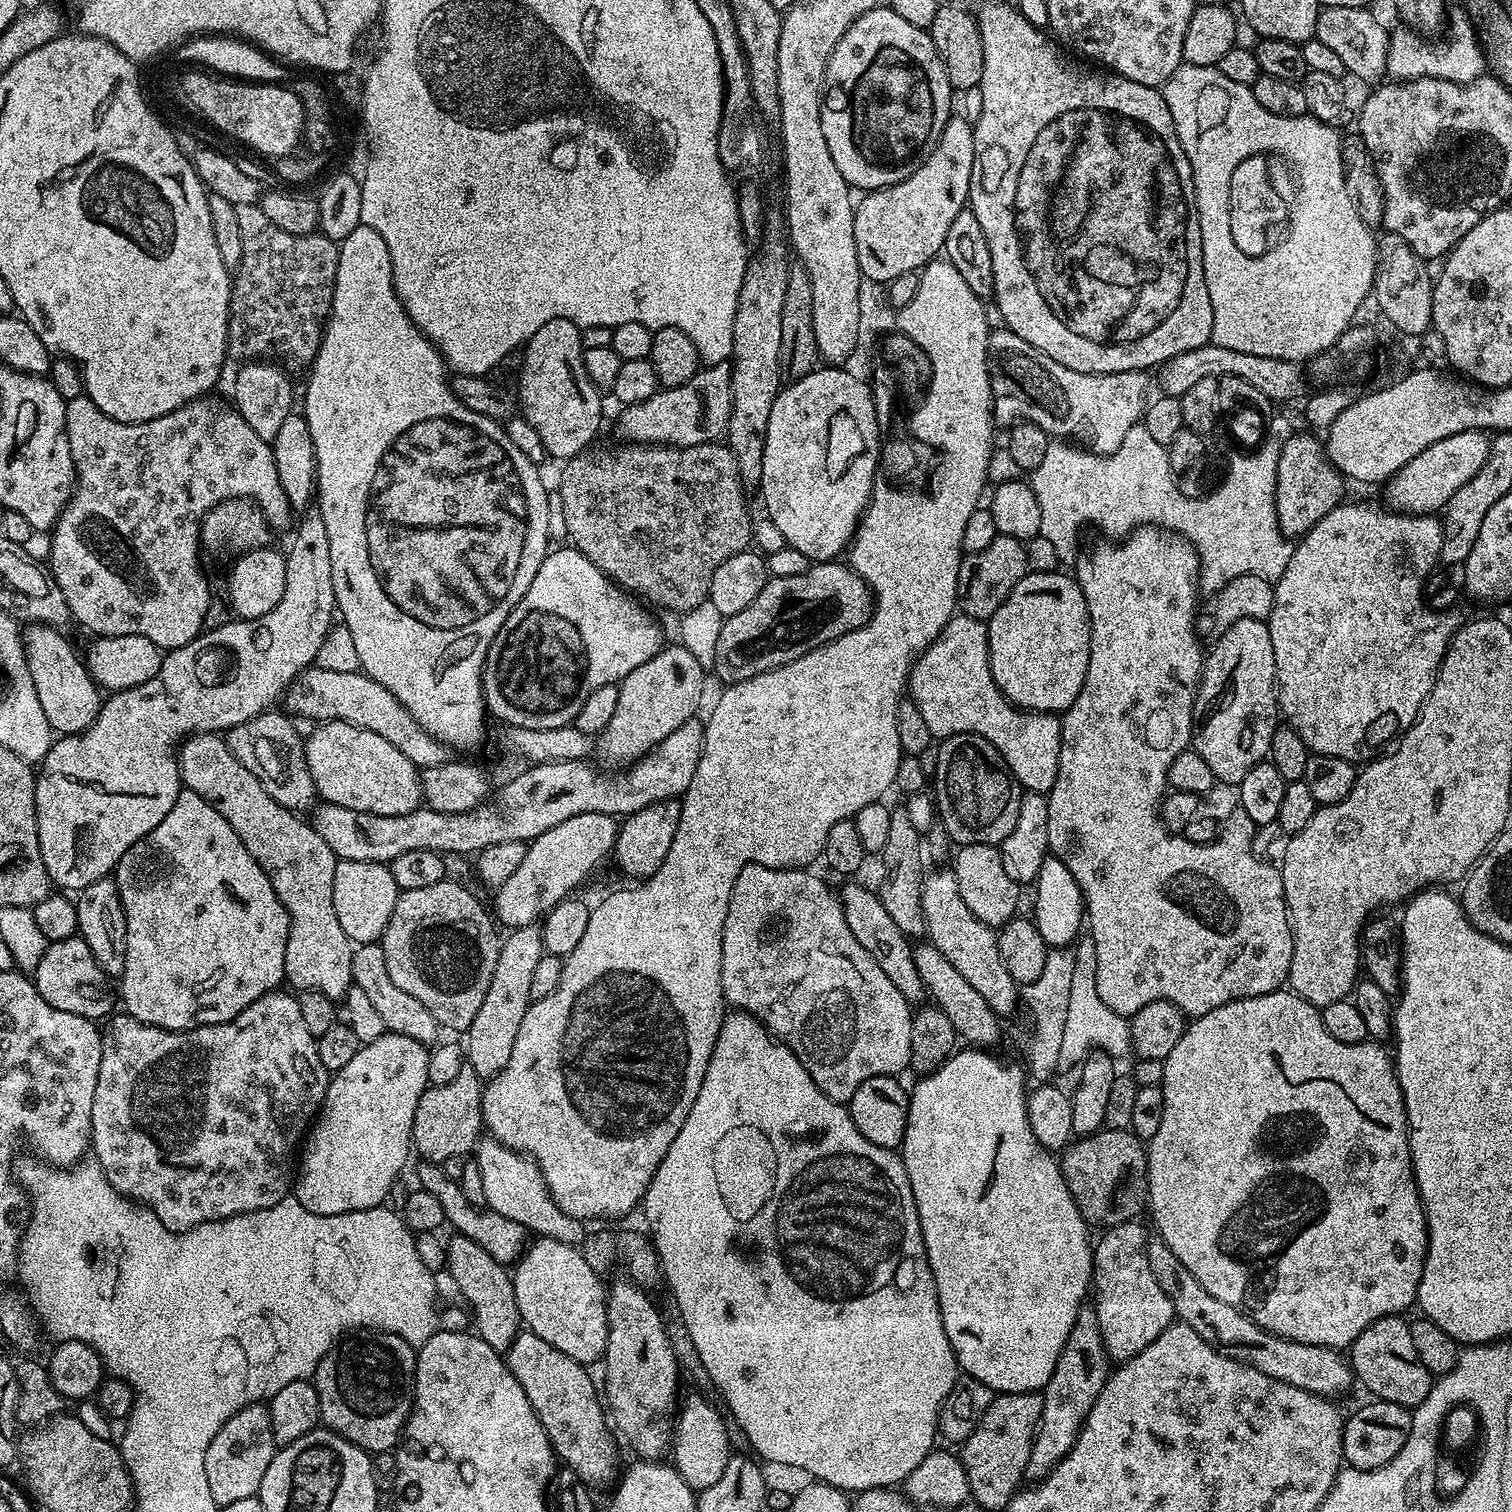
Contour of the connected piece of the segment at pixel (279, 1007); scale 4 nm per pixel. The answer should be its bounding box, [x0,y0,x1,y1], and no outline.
[90,991,330,1234]

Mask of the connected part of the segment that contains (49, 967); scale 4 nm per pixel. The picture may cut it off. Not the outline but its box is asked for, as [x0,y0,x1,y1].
[34,934,114,1022]

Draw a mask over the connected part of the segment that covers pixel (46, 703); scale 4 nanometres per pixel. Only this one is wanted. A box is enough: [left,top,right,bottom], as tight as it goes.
[23,624,102,736]

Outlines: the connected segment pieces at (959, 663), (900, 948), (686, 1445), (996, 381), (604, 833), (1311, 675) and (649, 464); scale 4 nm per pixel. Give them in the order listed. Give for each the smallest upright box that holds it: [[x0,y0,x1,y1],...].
[[907,614,1061,794],[838,882,926,1002],[670,1396,734,1493],[988,326,1154,454],[494,812,618,930],[1267,502,1458,765],[560,442,754,614]]

